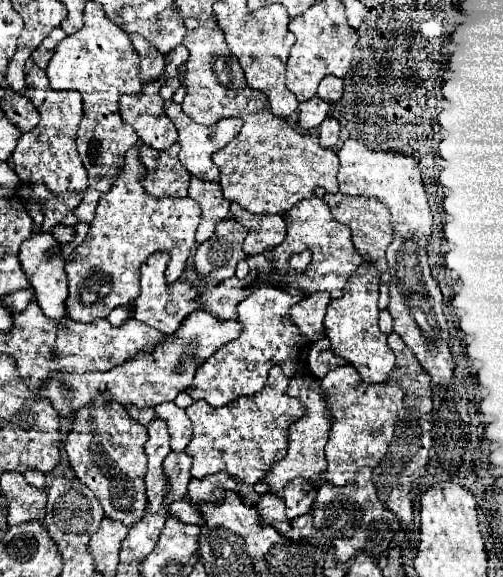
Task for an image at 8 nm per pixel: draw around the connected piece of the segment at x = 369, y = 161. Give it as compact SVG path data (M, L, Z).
M345 140L339 148L339 192L351 196L377 198L391 212L393 224L393 240L387 246L387 262L389 262L389 296L391 302L387 310L395 320L395 332L403 338L403 342L413 350L421 366L431 374L433 384L447 384L447 376L451 376L451 368L455 368L455 360L451 360L451 352L447 346L447 314L443 312L443 292L437 280L431 274L427 244L433 234L433 214L429 206L429 196L423 186L423 176L417 162L411 156L405 156L397 150L383 150L375 144Z

